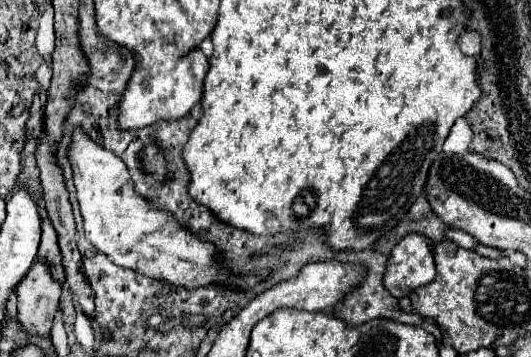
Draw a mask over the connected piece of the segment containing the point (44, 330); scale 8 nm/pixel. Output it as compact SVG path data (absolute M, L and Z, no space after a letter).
M35 261L25 279L17 287L19 325L27 335L49 337L59 307L61 287L51 277L45 261Z

